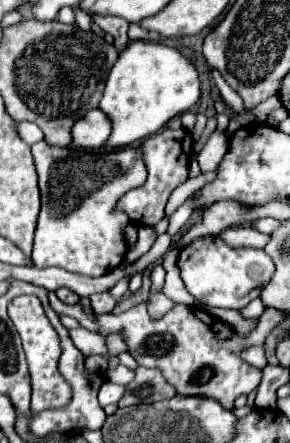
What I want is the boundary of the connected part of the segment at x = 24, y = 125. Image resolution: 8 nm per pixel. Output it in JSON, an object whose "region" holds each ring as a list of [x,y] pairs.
{"region":[[[18,121],[16,129],[18,129],[18,135],[22,137],[22,141],[26,141],[28,145],[32,145],[34,141],[38,141],[38,139],[44,137],[44,133],[40,131],[40,127],[34,125],[34,123],[28,123],[28,121]]]}

